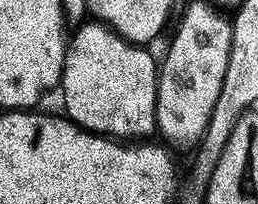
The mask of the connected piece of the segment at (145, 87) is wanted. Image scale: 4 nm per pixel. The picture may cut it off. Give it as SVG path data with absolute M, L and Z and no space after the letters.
M92 19L87 23L80 25L75 30L67 42L64 51L64 73L60 76L60 83L58 86L59 92L64 92L64 109L68 120L73 121L76 125L81 125L82 128L90 130L92 133L98 133L113 139L148 139L151 133L157 132L156 127L156 78L158 76L158 61L157 58L152 58L145 46L133 45L125 37L120 37L115 31L108 28L107 25Z

